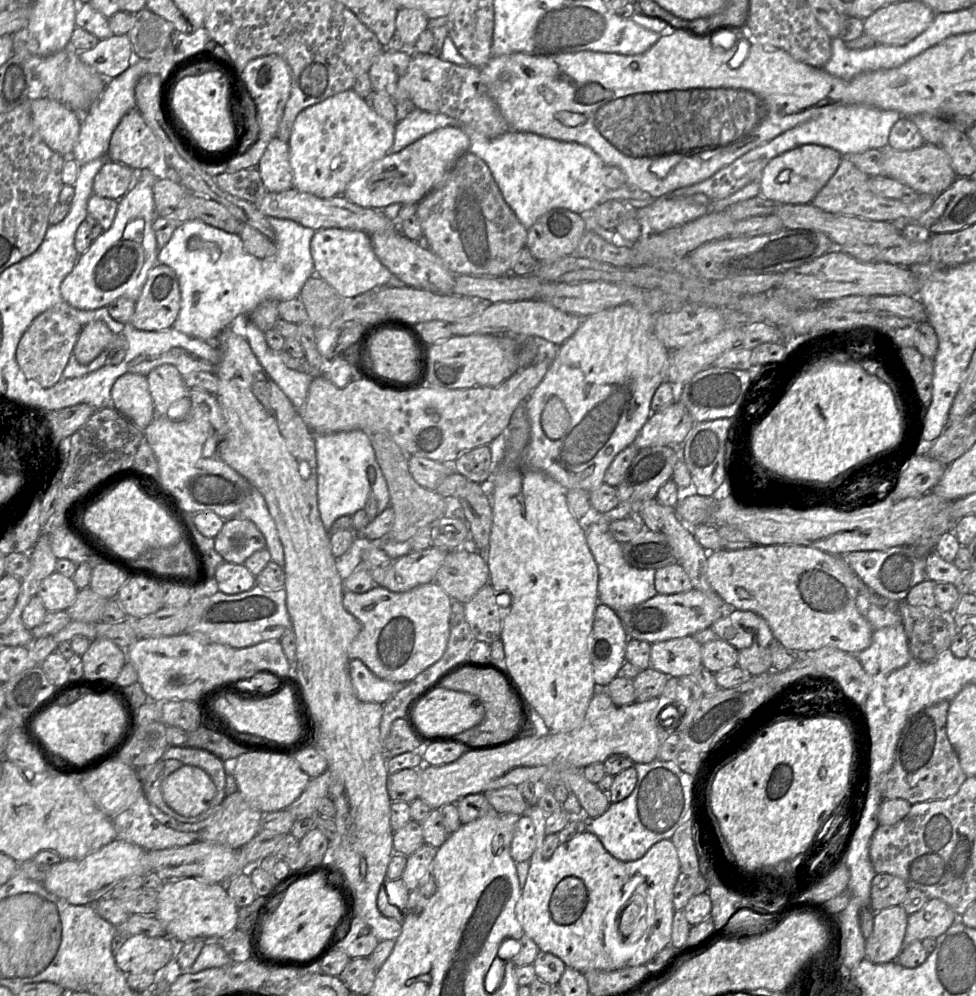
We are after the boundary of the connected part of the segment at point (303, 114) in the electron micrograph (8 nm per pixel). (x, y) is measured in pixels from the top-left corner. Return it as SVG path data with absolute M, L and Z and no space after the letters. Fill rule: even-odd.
M353 89L305 108L297 115L288 142L293 171L292 188L320 198L343 195L346 186L359 171L390 153L395 138L395 126L380 117Z

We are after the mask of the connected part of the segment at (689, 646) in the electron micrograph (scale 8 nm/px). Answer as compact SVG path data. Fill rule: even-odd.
M692 636L653 643L650 666L668 677L692 676L702 667L702 645Z

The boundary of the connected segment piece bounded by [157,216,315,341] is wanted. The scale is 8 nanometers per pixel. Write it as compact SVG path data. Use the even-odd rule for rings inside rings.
M267 217L275 233L276 252L268 258L257 258L248 253L238 234L231 234L212 227L201 220L182 223L169 242L158 251L158 263L168 266L176 273L180 288L180 310L173 328L190 337L215 341L219 334L231 325L237 316L248 316L266 300L278 302L299 297L305 282L315 275L310 242L315 230L292 220Z

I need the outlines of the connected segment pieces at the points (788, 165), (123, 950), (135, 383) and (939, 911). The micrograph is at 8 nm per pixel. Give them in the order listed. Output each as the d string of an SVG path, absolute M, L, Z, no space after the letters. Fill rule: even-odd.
M805 144L786 151L771 159L765 166L762 177L755 179L760 183L760 195L778 204L811 204L813 198L835 174L840 166L841 159L842 155L837 150L817 144Z
M129 936L114 954L116 966L126 975L155 974L175 957L177 945L169 937Z
M127 373L119 377L111 389L111 406L141 431L155 417L146 376Z
M930 898L921 910L909 915L903 948L915 940L936 939L957 919L957 914L947 903L938 898Z

